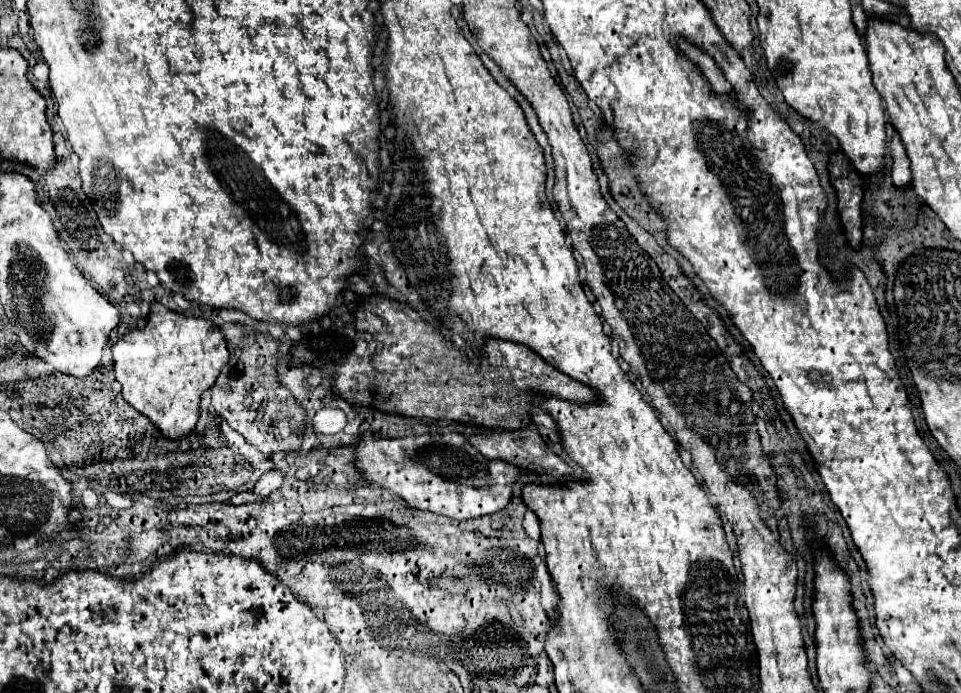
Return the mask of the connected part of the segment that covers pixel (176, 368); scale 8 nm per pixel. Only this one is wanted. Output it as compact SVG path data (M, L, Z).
M154 304L146 328L122 336L112 346L112 356L122 398L144 414L164 438L180 440L194 430L202 392L216 384L218 372L230 354L222 332L210 320L188 318Z

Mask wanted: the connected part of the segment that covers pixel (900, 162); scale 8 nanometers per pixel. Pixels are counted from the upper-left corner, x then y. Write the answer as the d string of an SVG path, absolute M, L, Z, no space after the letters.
M896 132L892 134L892 140L890 140L890 154L892 154L892 184L896 188L908 188L910 186L910 160Z

